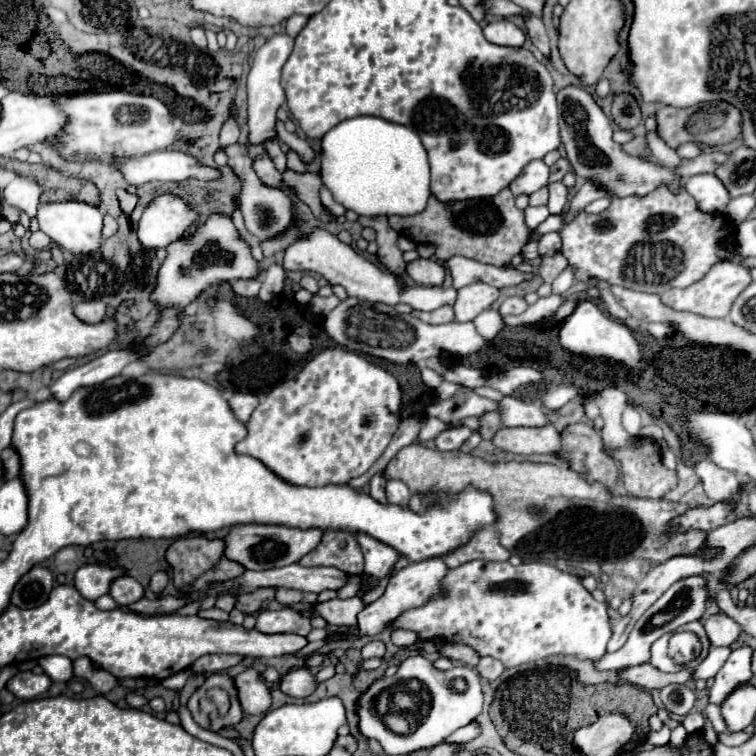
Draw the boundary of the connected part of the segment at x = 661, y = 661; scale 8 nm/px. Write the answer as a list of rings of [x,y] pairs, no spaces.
[[[663,634],[659,640],[655,640],[653,642],[653,646],[651,646],[651,664],[655,666],[655,668],[659,668],[659,670],[663,670],[663,672],[677,672],[681,669],[681,666],[676,665],[671,658],[669,658],[669,654],[667,654],[667,646],[669,646],[669,639],[671,638],[671,634]]]

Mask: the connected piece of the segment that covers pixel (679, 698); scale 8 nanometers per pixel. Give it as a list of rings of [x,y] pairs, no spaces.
[[[669,684],[667,688],[661,690],[661,702],[673,716],[683,718],[685,714],[689,714],[695,706],[695,700],[697,700],[695,692],[685,684]]]

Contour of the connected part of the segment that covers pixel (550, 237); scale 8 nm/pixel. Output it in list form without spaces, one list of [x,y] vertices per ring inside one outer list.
[[[557,232],[541,236],[541,240],[539,240],[539,254],[541,256],[543,256],[543,252],[555,254],[555,252],[559,252],[559,248],[561,248],[561,240],[559,240],[559,234]]]

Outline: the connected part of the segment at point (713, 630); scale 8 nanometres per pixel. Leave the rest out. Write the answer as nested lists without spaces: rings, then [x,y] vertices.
[[[723,612],[707,618],[703,622],[703,626],[705,626],[705,632],[707,632],[711,646],[729,646],[729,644],[735,642],[735,638],[741,632],[739,624]]]

